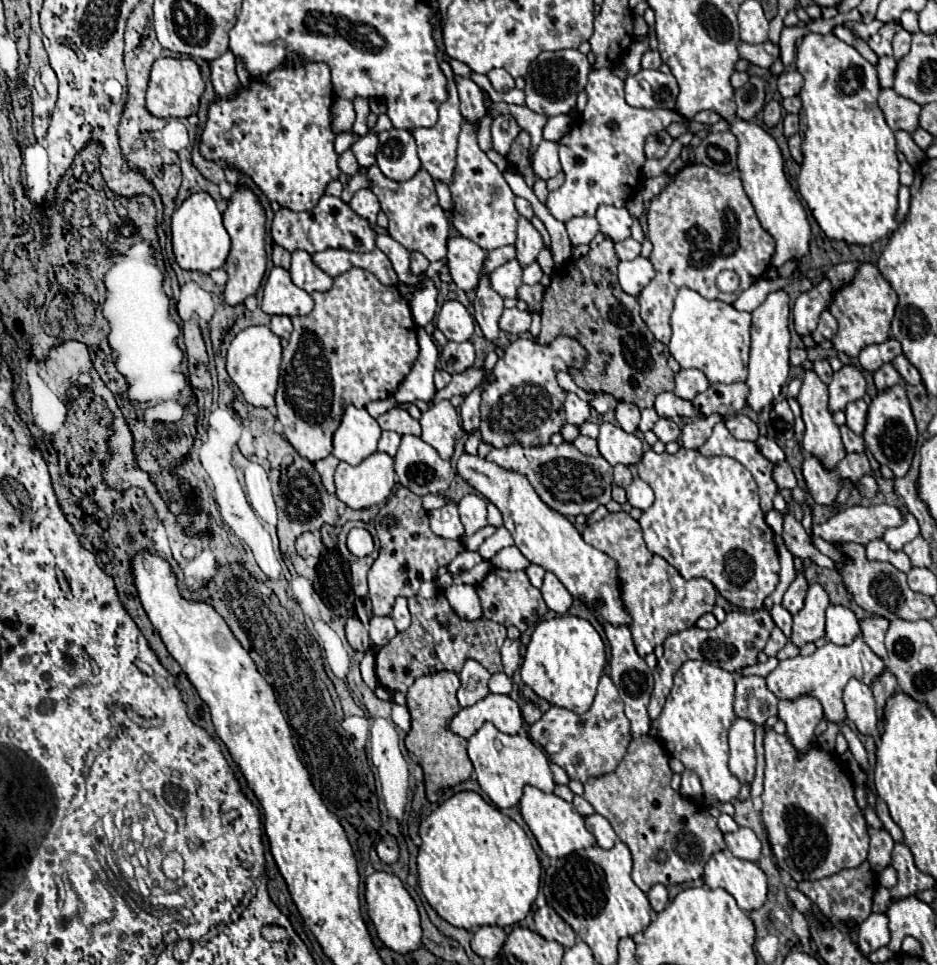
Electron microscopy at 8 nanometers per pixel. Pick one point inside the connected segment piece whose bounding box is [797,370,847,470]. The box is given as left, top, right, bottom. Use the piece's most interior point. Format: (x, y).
(822, 439)

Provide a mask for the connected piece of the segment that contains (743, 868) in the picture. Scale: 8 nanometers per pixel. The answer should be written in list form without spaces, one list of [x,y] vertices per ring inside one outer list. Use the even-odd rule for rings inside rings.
[[[719,850],[709,858],[703,880],[709,888],[727,890],[745,912],[761,908],[767,898],[763,870],[749,860],[735,858],[729,850]]]

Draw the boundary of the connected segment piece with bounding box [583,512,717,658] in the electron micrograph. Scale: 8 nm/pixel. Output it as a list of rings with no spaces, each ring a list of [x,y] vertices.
[[[627,512],[607,514],[603,520],[587,526],[583,538],[593,548],[609,554],[619,564],[621,598],[633,618],[629,630],[641,658],[663,644],[667,636],[695,626],[697,618],[711,612],[715,606],[715,586],[705,578],[685,580],[665,558],[651,554],[643,542],[641,526]]]

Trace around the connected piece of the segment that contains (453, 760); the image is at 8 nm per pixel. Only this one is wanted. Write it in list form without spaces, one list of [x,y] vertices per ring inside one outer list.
[[[441,670],[435,674],[427,674],[417,678],[407,690],[407,708],[411,712],[411,730],[407,732],[405,746],[419,760],[419,766],[425,774],[425,788],[429,802],[437,802],[437,794],[441,790],[453,788],[459,782],[469,780],[473,772],[473,764],[467,756],[467,740],[459,738],[449,730],[451,718],[461,710],[457,702],[459,676],[451,670]]]

